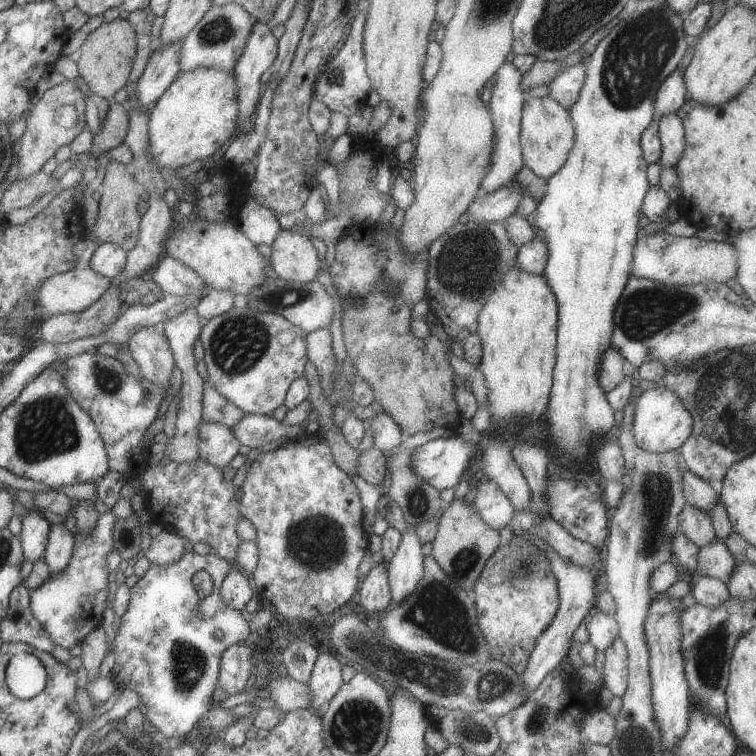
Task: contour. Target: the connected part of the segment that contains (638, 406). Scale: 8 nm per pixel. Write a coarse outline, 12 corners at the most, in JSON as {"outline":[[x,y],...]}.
{"outline":[[661,384],[635,399],[634,443],[677,450],[692,418]]}

